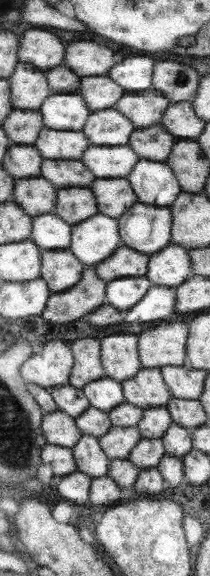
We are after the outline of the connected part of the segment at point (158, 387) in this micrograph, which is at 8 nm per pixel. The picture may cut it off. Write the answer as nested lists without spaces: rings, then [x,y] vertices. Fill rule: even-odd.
[[[142,368],[133,378],[121,381],[120,385],[124,402],[141,410],[165,407],[172,397],[159,368]]]

